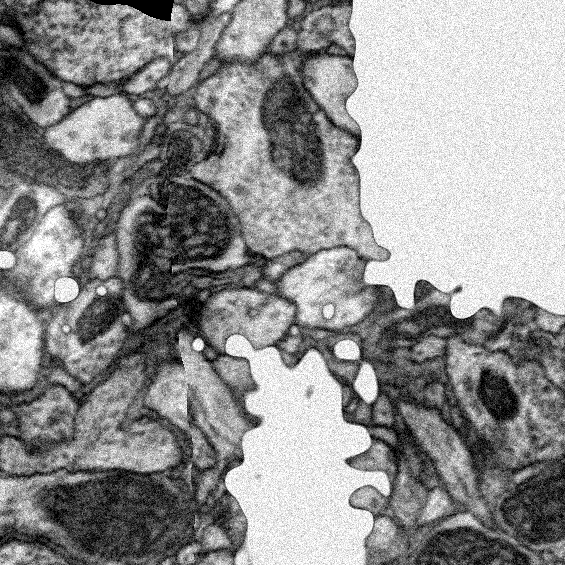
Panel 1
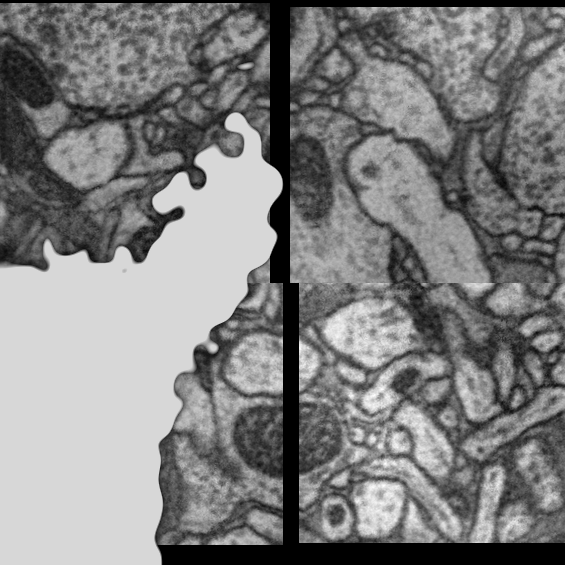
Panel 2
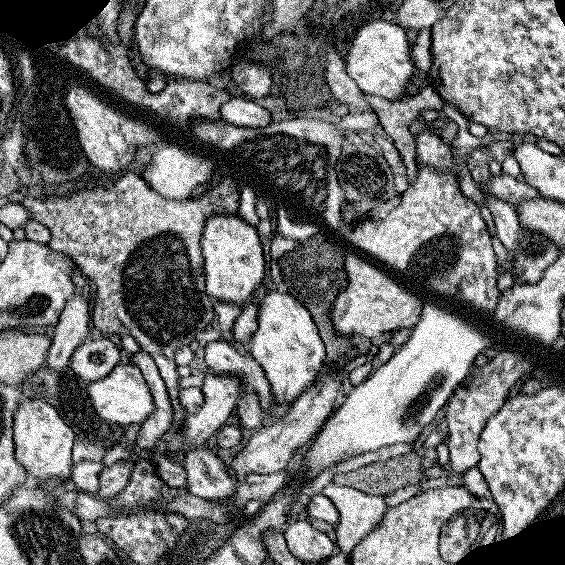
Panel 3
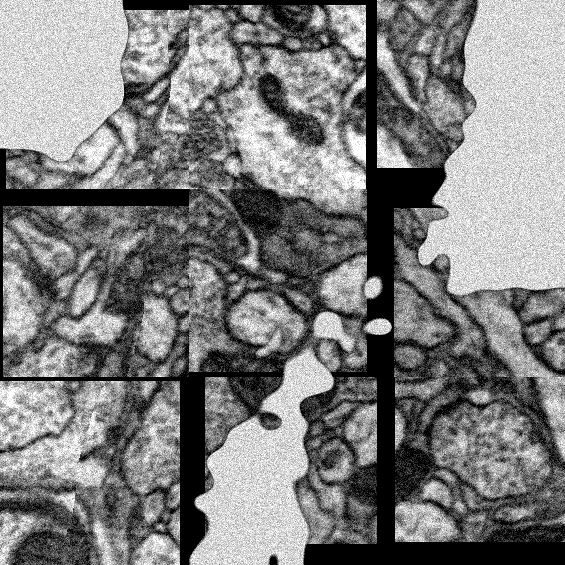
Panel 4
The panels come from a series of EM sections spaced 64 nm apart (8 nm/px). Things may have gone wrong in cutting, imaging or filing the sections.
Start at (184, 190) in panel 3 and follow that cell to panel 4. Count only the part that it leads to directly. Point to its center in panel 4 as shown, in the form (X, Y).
(155, 328)

